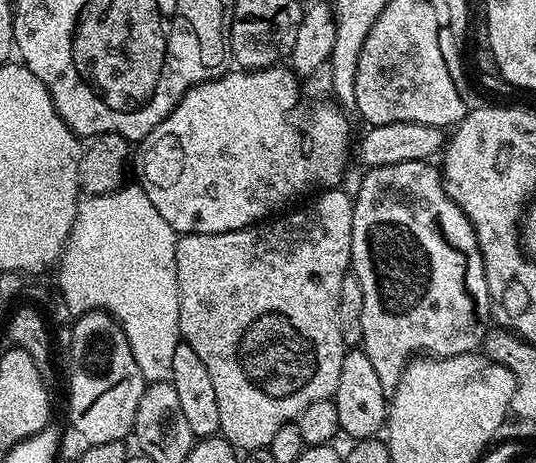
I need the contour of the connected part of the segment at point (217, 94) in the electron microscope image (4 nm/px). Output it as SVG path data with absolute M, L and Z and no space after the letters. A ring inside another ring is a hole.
M285 64L262 70L230 69L219 78L192 86L173 111L136 143L131 158L132 173L137 173L136 185L147 192L147 200L155 204L159 216L178 235L219 234L255 227L304 194L342 185L341 177L349 162L346 111L332 101L314 110L300 110L297 105L301 102L301 86L297 82L298 75Z

